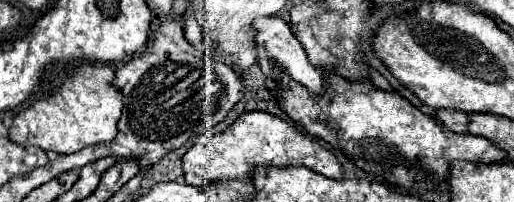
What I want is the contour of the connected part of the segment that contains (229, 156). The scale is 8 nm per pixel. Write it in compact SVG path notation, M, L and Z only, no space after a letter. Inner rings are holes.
M264 111L242 113L226 131L218 135L202 135L182 157L182 171L188 185L204 185L204 181L240 179L250 183L250 175L258 165L304 165L324 177L342 179L342 167L338 159L324 149L318 141L302 135L296 127L288 125L276 115Z

